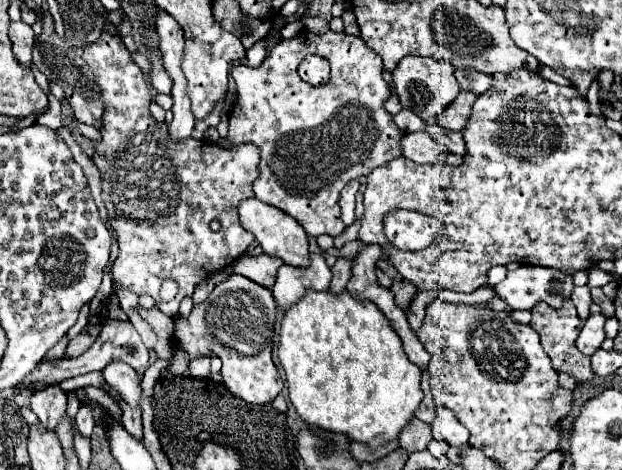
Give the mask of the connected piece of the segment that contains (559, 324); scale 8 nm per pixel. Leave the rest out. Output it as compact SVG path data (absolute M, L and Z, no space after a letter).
M538 303L531 309L531 315L531 327L539 333L541 345L553 361L553 369L557 373L565 371L565 373L577 377L577 381L589 381L593 377L591 361L589 361L589 357L581 355L581 351L577 351L577 347L575 347L575 339L581 333L581 327L583 327L583 321L577 317L575 305L565 303L565 307L562 307L561 310L555 310L546 303Z

